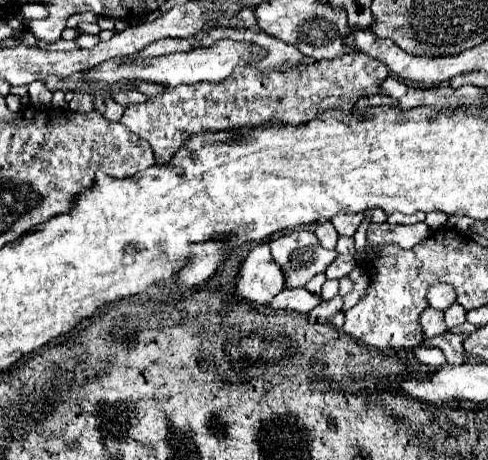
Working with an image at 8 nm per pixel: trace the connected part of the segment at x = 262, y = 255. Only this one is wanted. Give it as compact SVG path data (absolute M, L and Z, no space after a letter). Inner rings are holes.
M266 243L256 245L240 267L234 295L250 303L266 305L278 291L284 289L282 269L274 263Z

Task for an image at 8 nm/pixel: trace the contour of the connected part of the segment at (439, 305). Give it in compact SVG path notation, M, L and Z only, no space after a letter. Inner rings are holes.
M436 285L428 291L428 303L434 309L446 311L450 307L450 303L454 303L454 301L456 301L456 295L450 285Z

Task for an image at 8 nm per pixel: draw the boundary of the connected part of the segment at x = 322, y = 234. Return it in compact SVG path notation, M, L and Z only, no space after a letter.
M330 221L320 223L320 225L316 227L314 235L318 237L318 241L320 241L320 245L322 245L322 247L326 247L326 249L334 249L334 247L336 247L338 233L336 233L336 229L332 227L332 223L330 223Z

